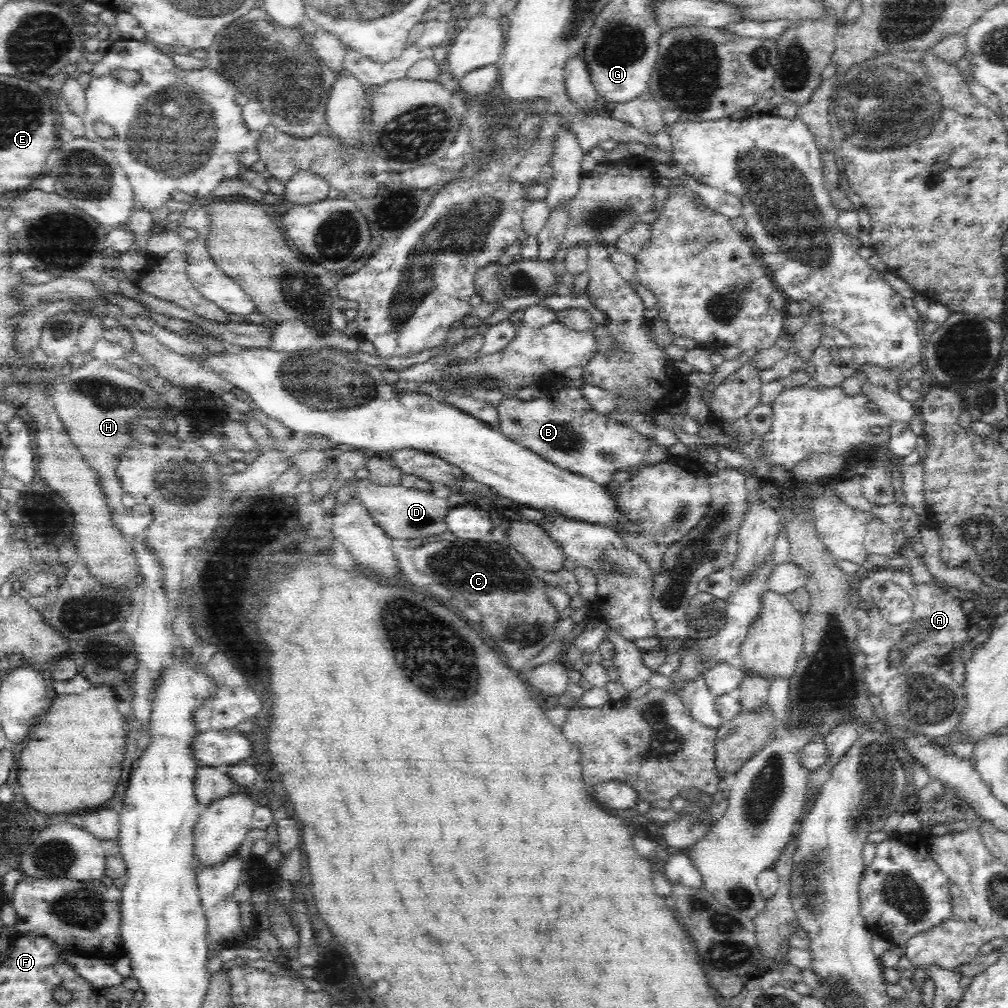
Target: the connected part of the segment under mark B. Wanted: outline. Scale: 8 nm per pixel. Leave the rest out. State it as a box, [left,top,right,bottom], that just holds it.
[496,388,651,484]

